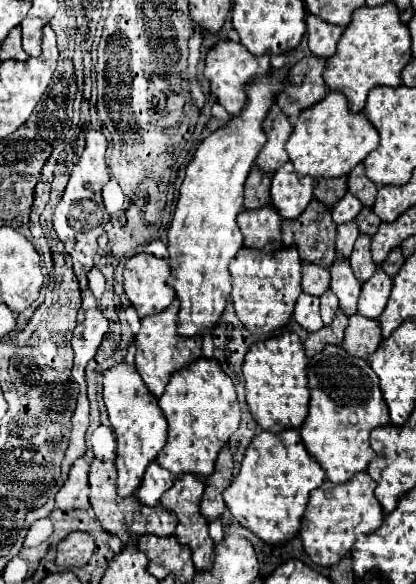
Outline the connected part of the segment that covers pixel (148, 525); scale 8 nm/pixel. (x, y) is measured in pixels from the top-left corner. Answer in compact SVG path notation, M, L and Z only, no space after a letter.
M92 459L90 463L90 503L94 507L96 519L102 523L102 527L112 533L118 535L124 543L132 537L140 537L144 533L154 533L154 535L174 535L178 517L176 513L164 509L162 505L156 507L148 507L142 505L140 499L136 495L130 497L120 497L116 493L116 465L114 461L100 461L100 459Z

